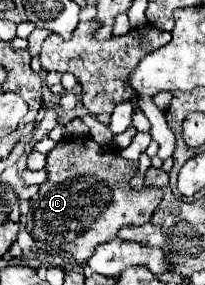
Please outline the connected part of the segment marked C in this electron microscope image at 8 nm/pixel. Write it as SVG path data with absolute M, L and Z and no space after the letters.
M66 137L62 139L46 159L48 179L40 185L40 191L30 201L30 211L26 215L26 229L34 237L36 247L44 251L68 251L78 263L86 263L100 243L112 241L124 225L142 225L150 221L154 209L162 201L162 191L158 187L144 187L136 191L130 181L138 173L136 163L122 161L114 153L100 153L100 145L90 137Z

